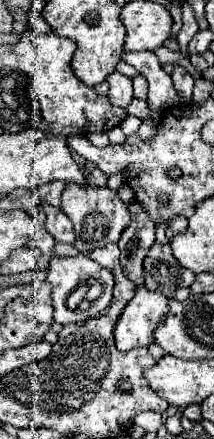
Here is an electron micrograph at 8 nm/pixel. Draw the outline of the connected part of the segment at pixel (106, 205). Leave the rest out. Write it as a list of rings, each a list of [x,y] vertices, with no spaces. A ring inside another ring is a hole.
[[[68,182],[64,194],[62,194],[62,210],[70,216],[76,230],[76,248],[82,252],[96,250],[100,246],[106,246],[110,242],[118,242],[122,230],[130,224],[130,212],[128,206],[120,200],[116,190],[110,190],[108,186],[96,186],[96,184],[74,184]]]

